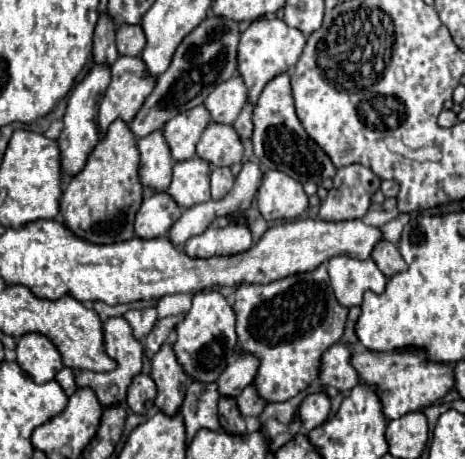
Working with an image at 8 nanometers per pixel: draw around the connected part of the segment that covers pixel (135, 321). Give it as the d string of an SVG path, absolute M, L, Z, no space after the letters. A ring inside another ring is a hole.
M146 307L146 309L132 309L124 317L130 323L130 327L134 329L134 337L140 339L152 331L152 327L158 319L158 313L154 307Z

